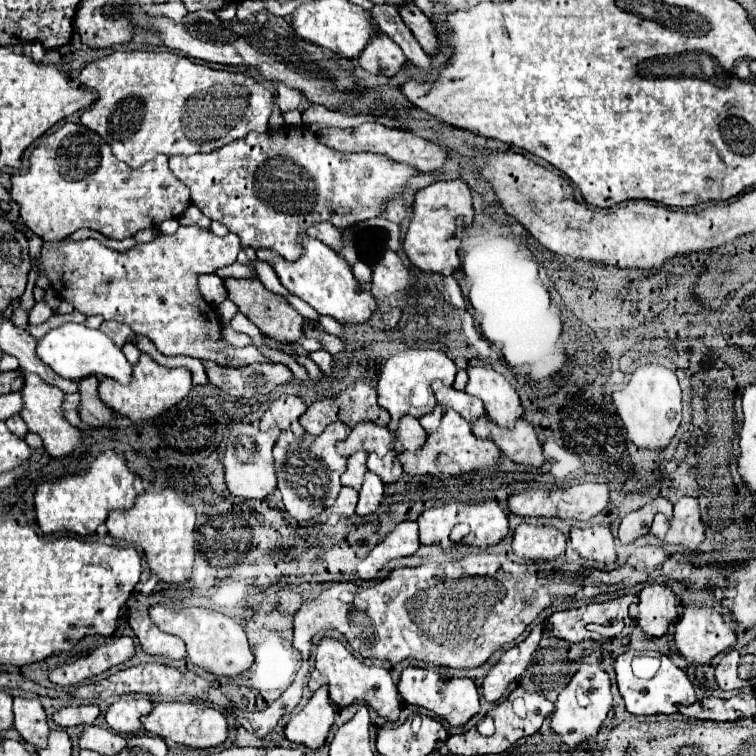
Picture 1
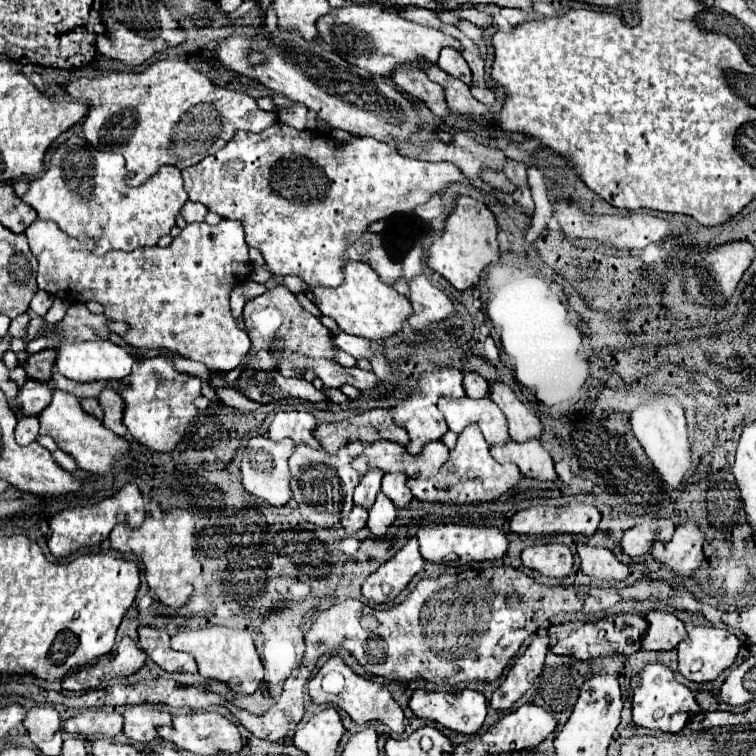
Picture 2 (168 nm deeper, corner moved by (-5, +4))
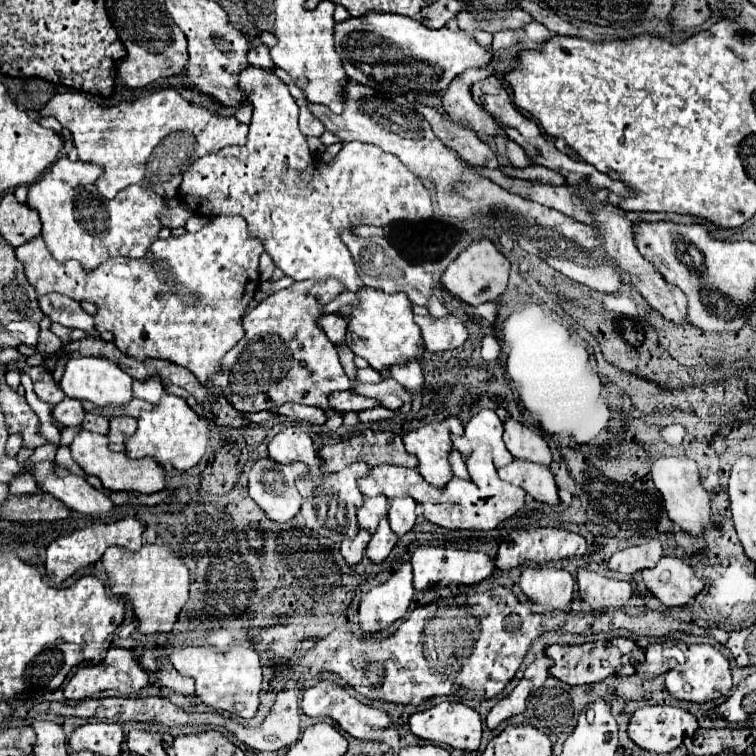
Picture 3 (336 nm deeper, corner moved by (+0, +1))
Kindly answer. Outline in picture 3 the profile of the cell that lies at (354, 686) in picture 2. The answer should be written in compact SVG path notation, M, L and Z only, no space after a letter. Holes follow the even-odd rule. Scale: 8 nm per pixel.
M318 681L314 687L306 689L302 709L310 717L332 717L346 733L350 733L356 739L376 739L376 741L390 745L392 751L400 749L400 737L398 737L396 725L392 723L390 715L374 705L366 705L358 701L356 697L348 693L348 689L336 685L334 681Z

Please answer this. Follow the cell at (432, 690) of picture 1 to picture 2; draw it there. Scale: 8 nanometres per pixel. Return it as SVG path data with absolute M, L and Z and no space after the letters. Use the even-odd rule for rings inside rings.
M417 690L409 702L417 718L431 720L459 734L475 734L487 716L487 700L475 690L425 692Z

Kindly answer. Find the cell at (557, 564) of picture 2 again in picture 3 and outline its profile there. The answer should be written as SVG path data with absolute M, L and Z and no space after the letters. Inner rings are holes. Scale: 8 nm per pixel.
M528 565L520 575L520 587L530 601L542 603L548 609L570 609L574 579L566 569L552 565Z

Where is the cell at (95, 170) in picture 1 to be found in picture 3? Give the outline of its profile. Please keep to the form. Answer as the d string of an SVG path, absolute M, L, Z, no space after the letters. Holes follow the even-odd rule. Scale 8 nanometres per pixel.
M60 157L36 183L30 185L26 205L38 211L42 221L42 237L54 259L76 259L84 269L96 269L110 257L144 257L158 231L162 229L160 213L164 211L164 199L146 187L134 185L118 193L114 199L104 199L96 191L96 179L100 167Z

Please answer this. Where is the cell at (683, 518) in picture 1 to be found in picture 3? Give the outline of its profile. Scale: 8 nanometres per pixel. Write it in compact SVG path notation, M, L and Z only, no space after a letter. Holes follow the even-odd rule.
M662 557L656 567L642 571L642 579L652 595L656 595L666 607L684 607L690 597L704 589L704 581L696 577L694 569L682 557Z

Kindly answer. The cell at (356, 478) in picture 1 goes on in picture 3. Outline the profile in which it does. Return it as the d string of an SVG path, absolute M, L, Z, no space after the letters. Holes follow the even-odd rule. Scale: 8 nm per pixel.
M382 495L376 497L366 497L360 511L358 511L358 523L360 527L374 531L378 527L380 517L386 517L388 513L388 499Z

